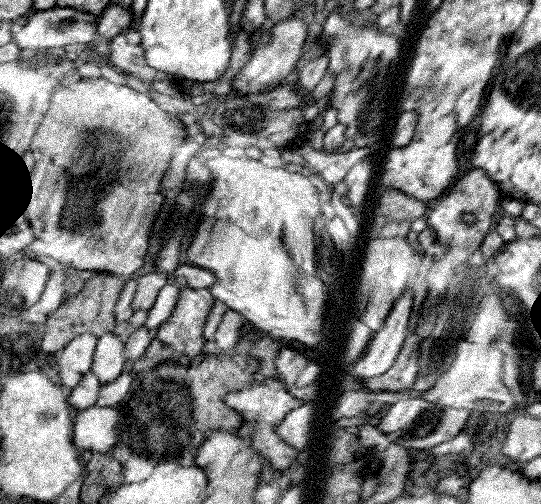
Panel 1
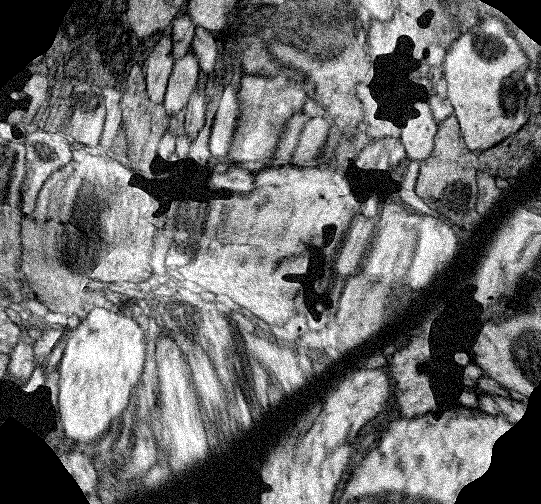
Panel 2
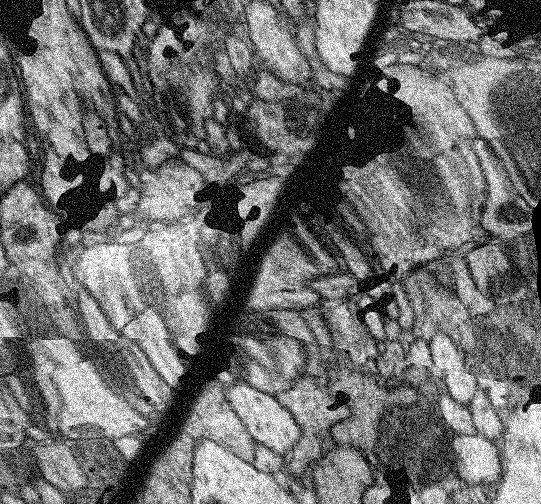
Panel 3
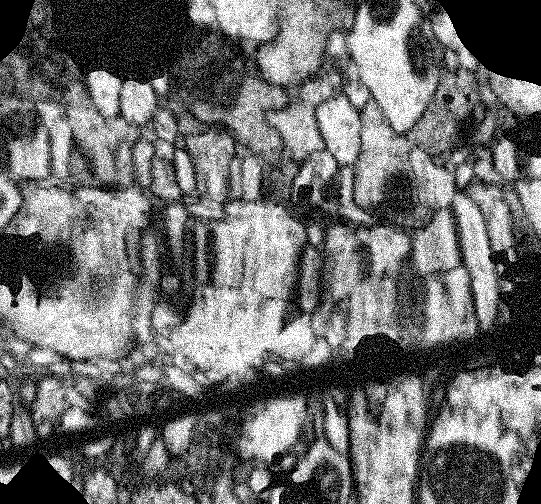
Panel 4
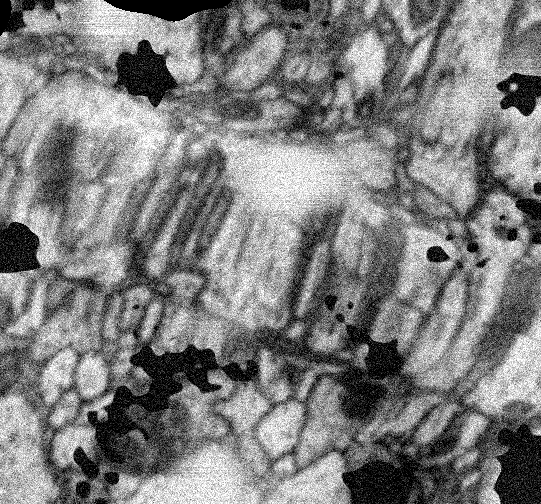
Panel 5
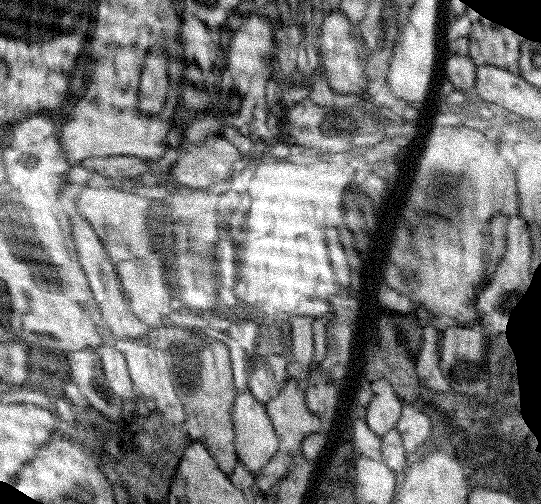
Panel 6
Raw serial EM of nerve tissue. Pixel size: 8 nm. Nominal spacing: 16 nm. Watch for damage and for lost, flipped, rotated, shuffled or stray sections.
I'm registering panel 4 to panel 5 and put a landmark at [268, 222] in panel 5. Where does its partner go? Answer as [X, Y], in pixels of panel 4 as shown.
[256, 280]

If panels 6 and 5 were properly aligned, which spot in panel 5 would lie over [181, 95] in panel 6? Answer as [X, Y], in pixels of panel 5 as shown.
[413, 114]

